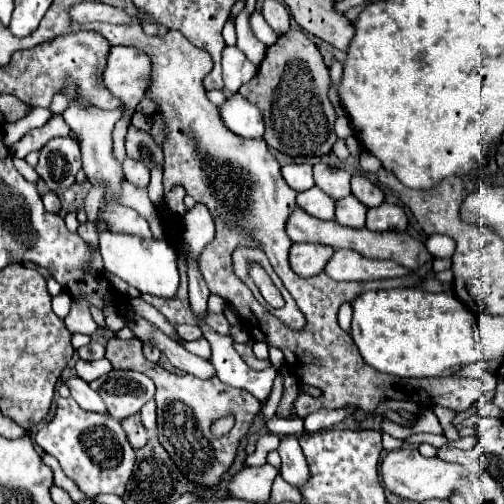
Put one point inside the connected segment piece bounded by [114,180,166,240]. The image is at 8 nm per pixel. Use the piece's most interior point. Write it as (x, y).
(132, 196)

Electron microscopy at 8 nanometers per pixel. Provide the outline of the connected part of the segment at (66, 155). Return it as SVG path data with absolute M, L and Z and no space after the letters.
M54 138L40 150L40 160L36 164L36 172L44 180L50 192L68 190L76 182L76 174L80 170L80 148L70 138Z

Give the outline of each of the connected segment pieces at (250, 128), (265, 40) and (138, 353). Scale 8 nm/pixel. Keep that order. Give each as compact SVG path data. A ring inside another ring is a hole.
M240 94L228 96L222 106L218 106L220 118L224 126L242 136L242 138L262 138L264 134L264 120L262 114L254 104L250 104Z
M254 12L254 14L252 14L250 24L252 24L252 30L254 30L256 38L258 38L262 44L272 46L272 44L278 40L276 32L274 32L274 30L272 30L272 28L266 24L266 20L262 18L262 14L260 14L260 12Z
M112 338L106 346L106 358L112 362L114 368L122 370L136 370L144 372L148 378L156 384L156 404L158 404L158 440L172 458L172 462L182 470L182 474L196 486L202 488L214 488L220 484L222 476L232 466L240 440L248 434L254 416L260 410L260 400L254 398L250 392L226 386L218 378L212 380L200 380L192 374L174 374L164 368L160 368L154 362L148 362L142 356L142 342L138 338L132 340L120 340ZM234 416L234 428L224 434L222 438L216 438L210 432L210 426L224 418Z

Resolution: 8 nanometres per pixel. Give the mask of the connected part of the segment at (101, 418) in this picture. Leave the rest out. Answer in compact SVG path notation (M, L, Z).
M58 398L54 418L36 434L36 444L54 456L64 474L88 496L116 494L122 496L134 470L134 448L130 446L118 420L108 414L82 410L74 398Z

